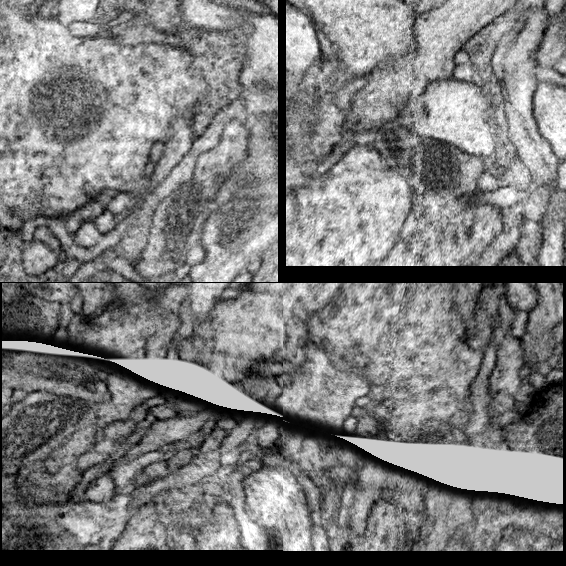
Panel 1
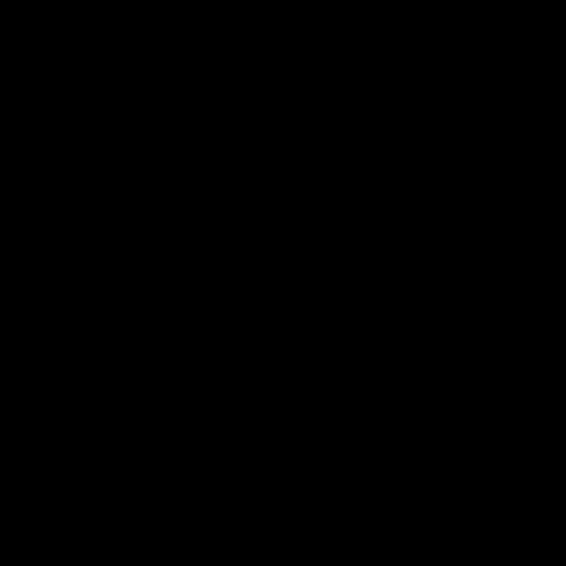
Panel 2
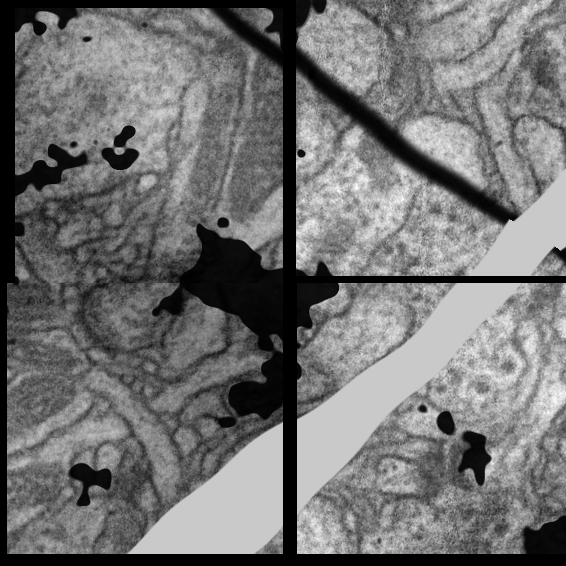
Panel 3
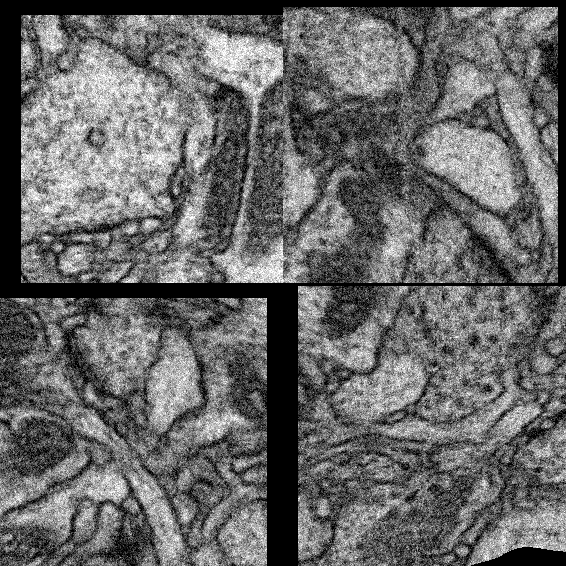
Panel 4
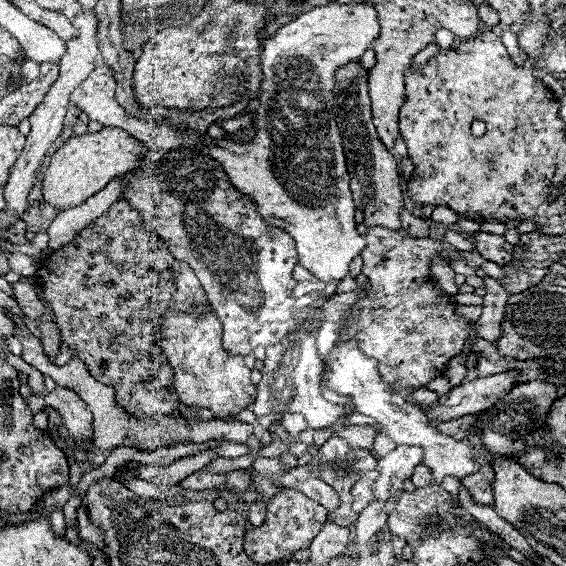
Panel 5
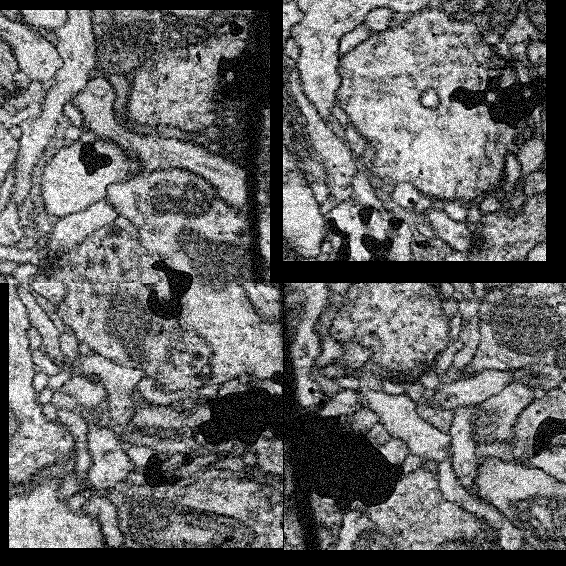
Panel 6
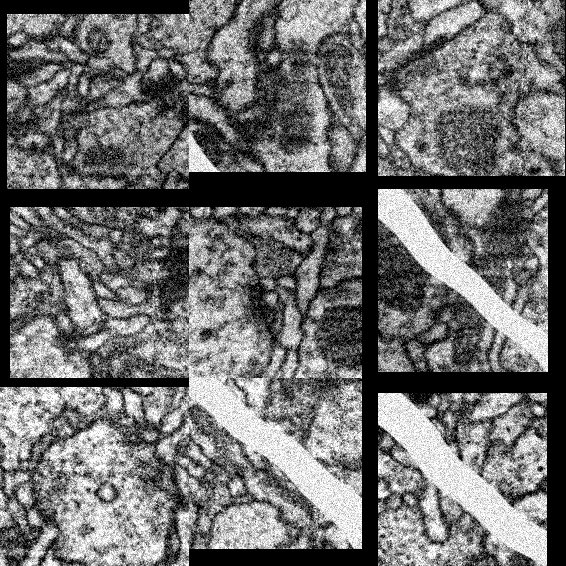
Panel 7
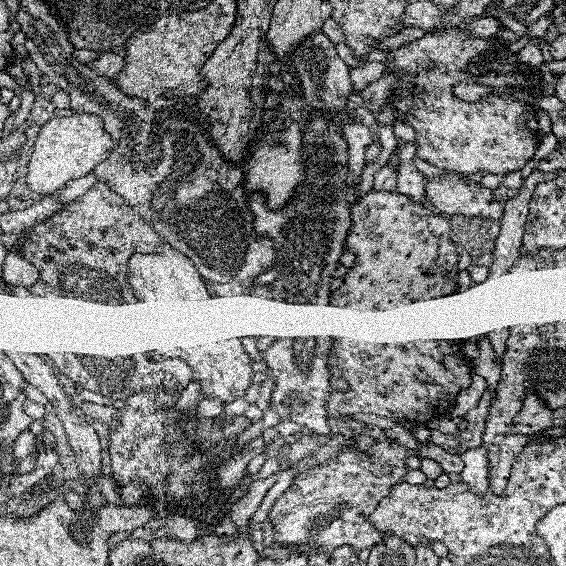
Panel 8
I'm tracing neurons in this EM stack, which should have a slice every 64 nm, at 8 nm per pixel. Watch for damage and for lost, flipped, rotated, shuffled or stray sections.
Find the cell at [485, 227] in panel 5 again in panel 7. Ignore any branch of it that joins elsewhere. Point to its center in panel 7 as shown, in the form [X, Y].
[308, 221]

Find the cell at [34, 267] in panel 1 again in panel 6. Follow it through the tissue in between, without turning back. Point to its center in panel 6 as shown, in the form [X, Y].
[457, 235]

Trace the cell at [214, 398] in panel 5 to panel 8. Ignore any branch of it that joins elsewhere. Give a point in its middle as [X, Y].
[172, 287]

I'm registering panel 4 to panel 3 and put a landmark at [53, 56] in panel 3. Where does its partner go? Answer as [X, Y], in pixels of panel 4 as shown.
[53, 82]

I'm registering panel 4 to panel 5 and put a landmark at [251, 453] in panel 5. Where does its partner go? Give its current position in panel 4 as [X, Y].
[331, 451]

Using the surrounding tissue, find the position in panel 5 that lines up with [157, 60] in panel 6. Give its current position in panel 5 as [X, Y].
[151, 44]

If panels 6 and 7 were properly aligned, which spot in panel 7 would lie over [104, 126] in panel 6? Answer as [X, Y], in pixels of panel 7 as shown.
[269, 483]

